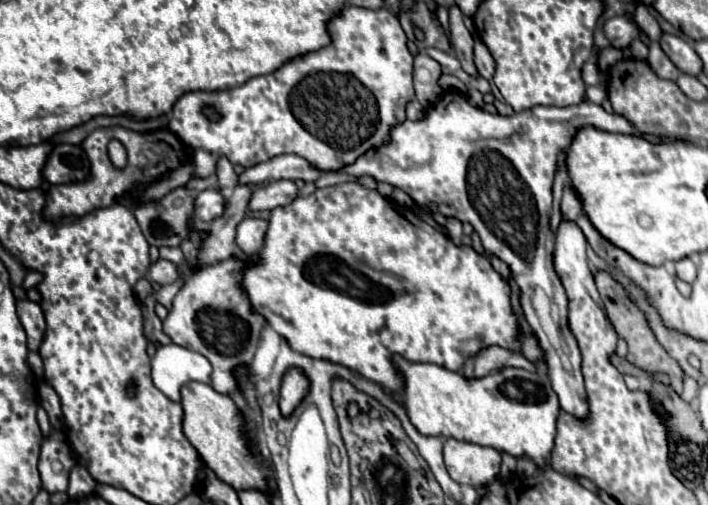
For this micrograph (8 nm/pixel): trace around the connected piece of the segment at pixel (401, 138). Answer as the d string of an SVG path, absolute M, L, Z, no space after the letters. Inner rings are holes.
M445 92L437 104L427 108L423 120L405 120L395 126L395 130L391 130L391 146L371 150L371 154L359 158L355 166L341 170L355 176L371 176L379 182L397 186L417 204L443 216L469 222L475 228L483 242L485 256L495 256L511 268L511 276L521 292L525 320L539 340L549 382L559 396L559 404L567 412L575 414L575 418L583 418L583 414L587 414L587 400L581 376L581 354L567 328L567 296L553 270L553 236L549 230L549 214L557 156L571 144L571 138L579 126L631 134L653 144L675 140L641 134L625 116L615 112L609 114L599 104L589 100L563 108L533 106L529 110L515 112L513 116L501 116L471 106L459 92ZM531 286L541 288L551 300L553 324L559 330L557 348L549 340L531 306Z

